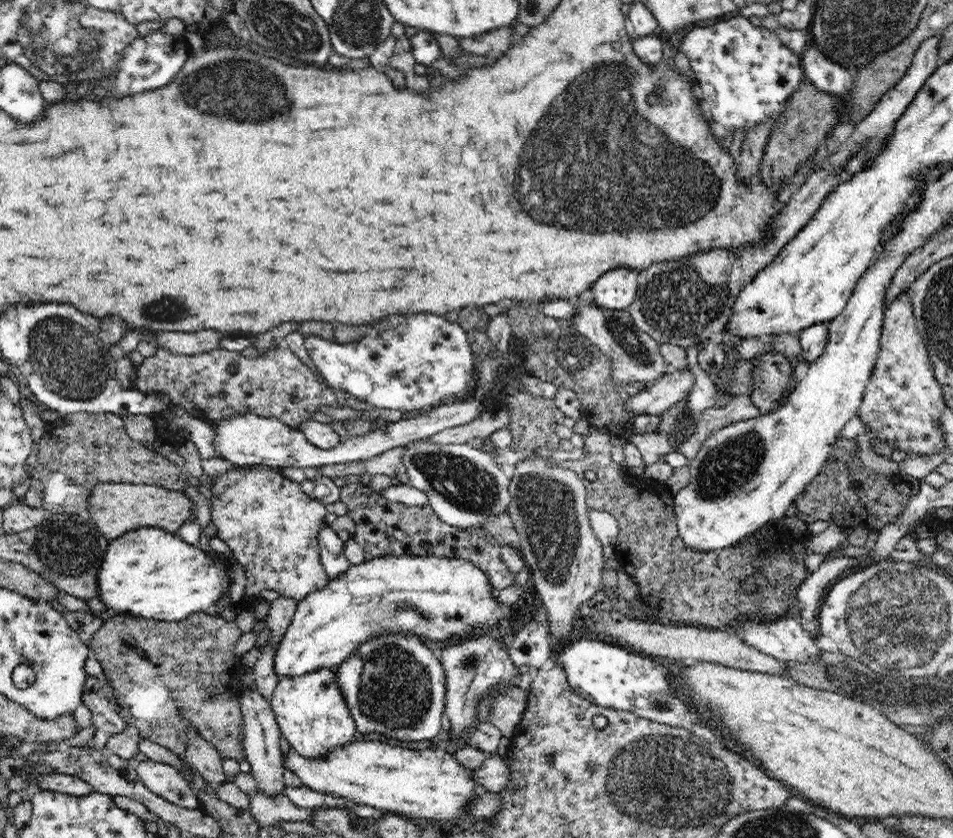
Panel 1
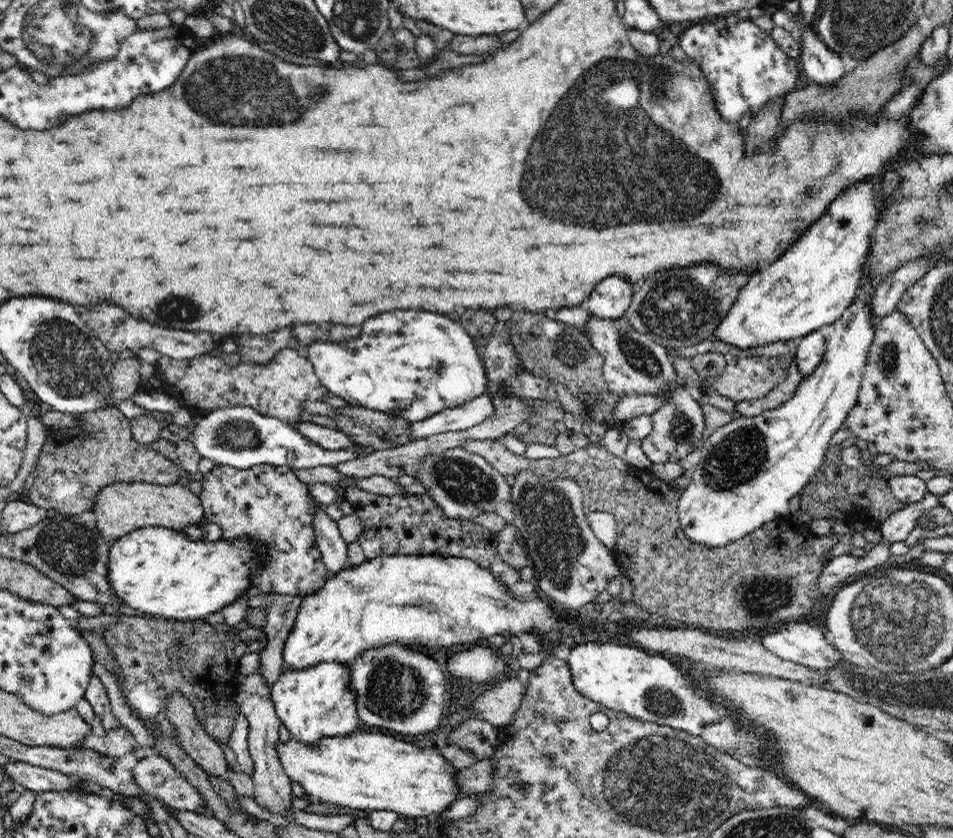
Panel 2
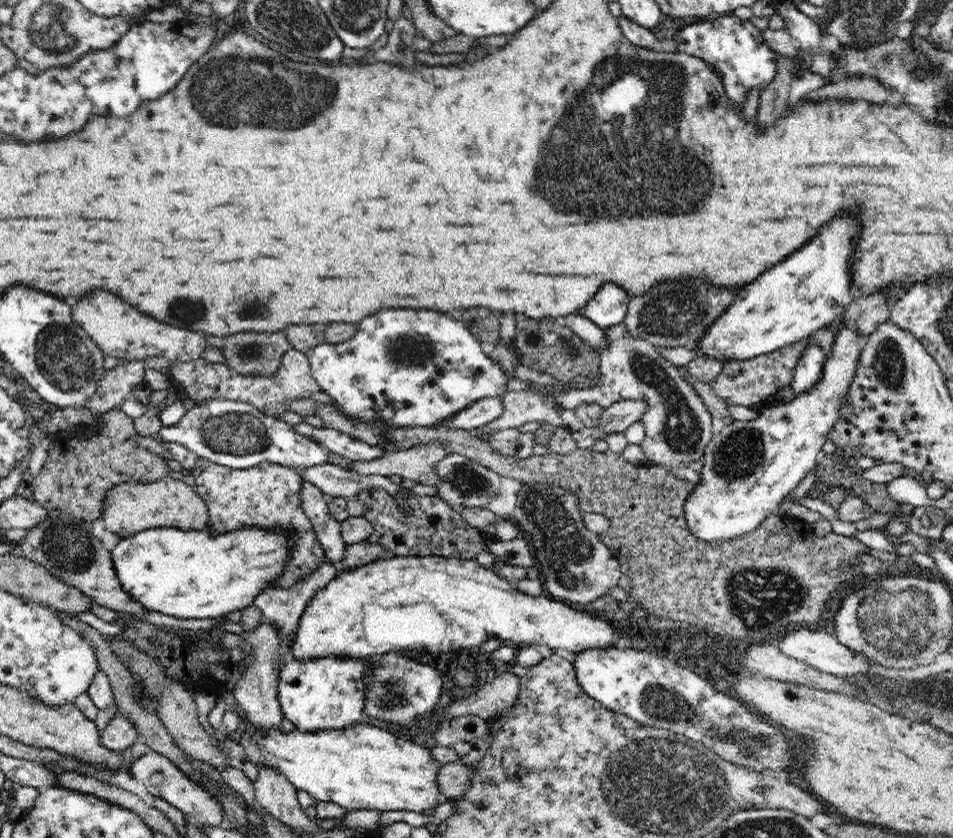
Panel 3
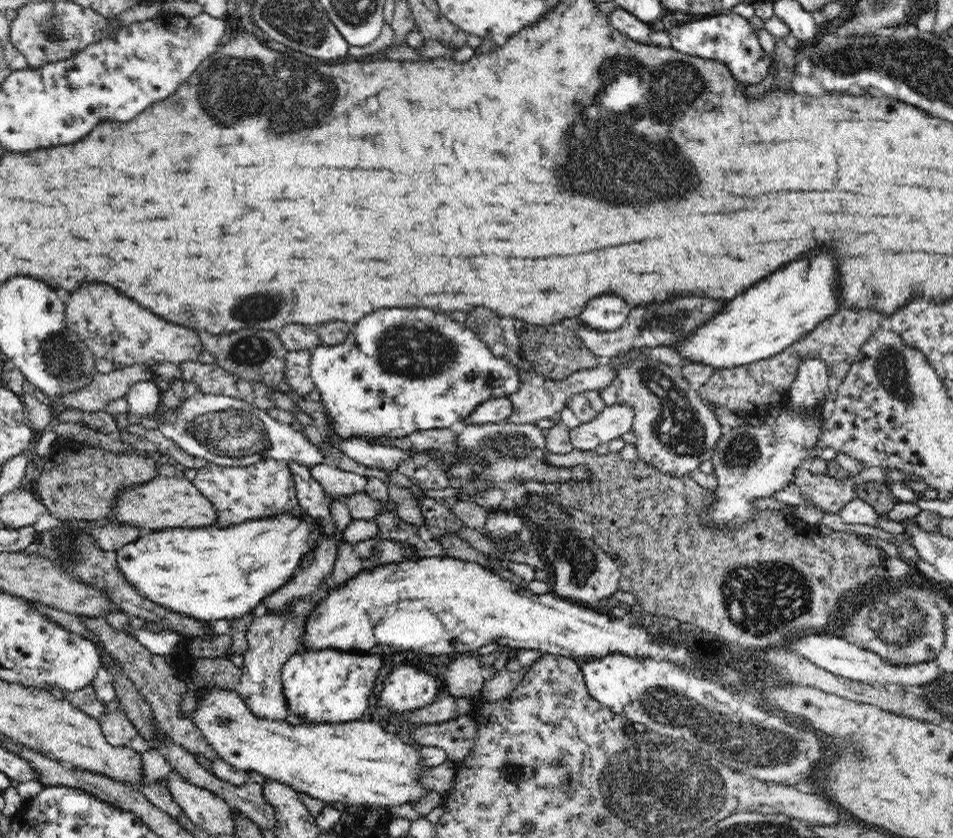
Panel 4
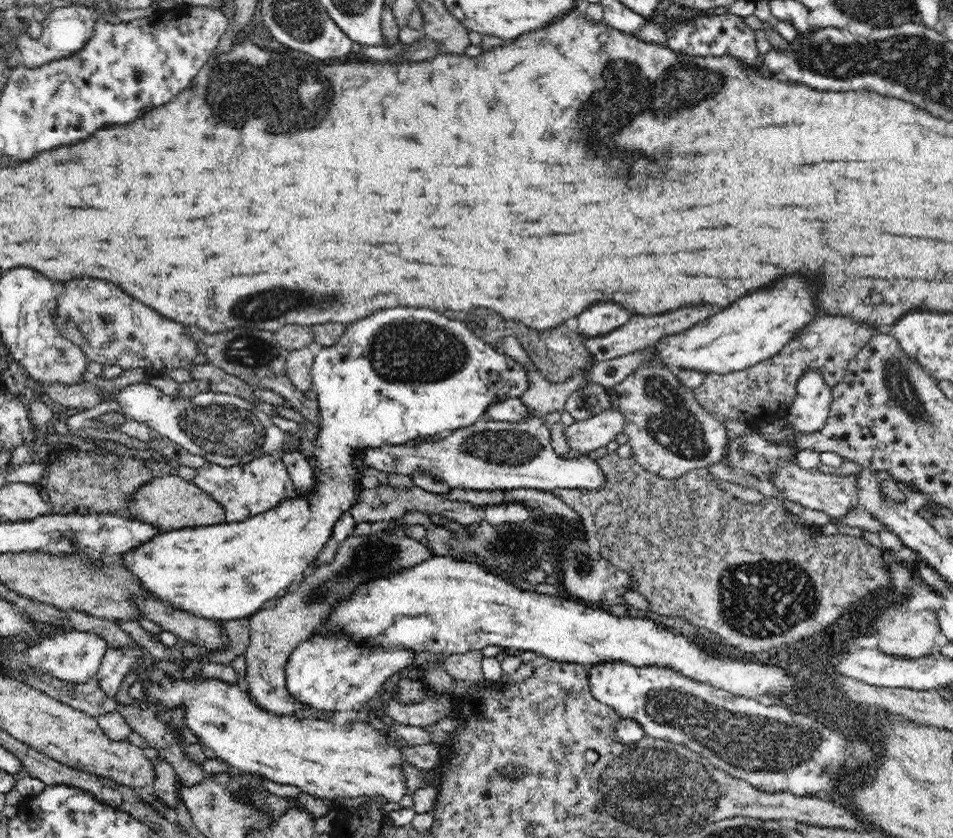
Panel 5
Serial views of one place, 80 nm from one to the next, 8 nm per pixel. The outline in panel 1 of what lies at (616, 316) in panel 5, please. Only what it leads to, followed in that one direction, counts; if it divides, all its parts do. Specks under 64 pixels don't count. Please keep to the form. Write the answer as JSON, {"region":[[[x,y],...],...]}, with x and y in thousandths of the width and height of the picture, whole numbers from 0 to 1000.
{"region":[[[638,325],[638,329],[625,334],[619,344],[621,360],[627,371],[651,371],[663,364],[667,357],[669,334],[663,325]]]}

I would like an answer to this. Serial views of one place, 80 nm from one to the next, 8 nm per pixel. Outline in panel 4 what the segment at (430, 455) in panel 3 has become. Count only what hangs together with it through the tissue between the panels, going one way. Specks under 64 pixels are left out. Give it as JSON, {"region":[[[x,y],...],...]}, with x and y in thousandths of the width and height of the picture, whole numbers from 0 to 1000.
{"region":[[[435,538],[426,553],[419,554],[417,562],[442,584],[458,585],[471,580],[471,569],[463,561],[462,553],[450,547],[446,538]]]}

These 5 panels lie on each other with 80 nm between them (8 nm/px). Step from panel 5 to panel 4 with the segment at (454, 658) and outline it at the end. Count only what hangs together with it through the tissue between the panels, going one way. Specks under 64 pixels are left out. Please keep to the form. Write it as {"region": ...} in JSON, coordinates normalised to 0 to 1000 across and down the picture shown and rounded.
{"region":[[[485,780],[469,794],[467,814],[474,832],[497,832],[508,819],[509,809],[505,801],[503,783]]]}

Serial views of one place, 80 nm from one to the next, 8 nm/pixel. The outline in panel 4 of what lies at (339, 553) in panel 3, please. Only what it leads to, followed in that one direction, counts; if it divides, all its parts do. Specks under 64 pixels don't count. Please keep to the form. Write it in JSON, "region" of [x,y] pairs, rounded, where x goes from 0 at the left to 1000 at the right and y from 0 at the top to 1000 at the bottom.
{"region":[[[302,551],[302,556],[311,579],[314,604],[327,622],[334,622],[340,628],[340,643],[346,643],[353,637],[354,629],[342,599],[342,588],[338,586],[336,576],[327,570],[323,556],[317,556],[312,551]]]}

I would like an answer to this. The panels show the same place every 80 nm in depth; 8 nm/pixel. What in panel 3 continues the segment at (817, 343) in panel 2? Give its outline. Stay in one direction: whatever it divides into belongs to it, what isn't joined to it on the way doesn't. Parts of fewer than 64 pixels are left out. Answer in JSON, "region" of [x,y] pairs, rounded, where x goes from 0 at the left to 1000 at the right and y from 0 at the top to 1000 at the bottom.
{"region":[[[850,413],[844,418],[844,424],[835,436],[829,458],[832,475],[837,475],[837,473],[854,465],[854,461],[863,451],[867,428],[865,419],[860,418],[858,413]]]}

